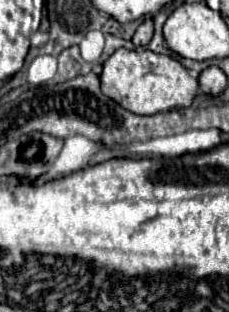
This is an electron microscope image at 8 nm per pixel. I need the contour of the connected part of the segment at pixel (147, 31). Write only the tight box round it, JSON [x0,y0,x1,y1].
[132,16,154,46]

